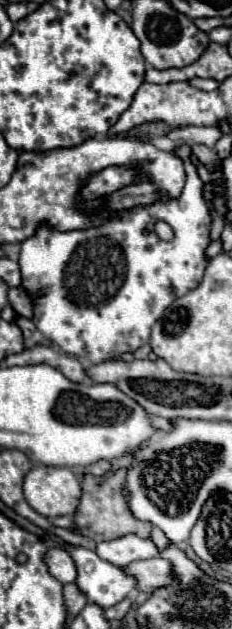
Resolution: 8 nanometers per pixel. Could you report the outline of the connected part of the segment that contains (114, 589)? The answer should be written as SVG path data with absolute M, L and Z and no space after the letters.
M45 530L45 540L51 540L55 546L59 546L59 548L63 548L63 550L67 550L67 552L71 554L71 558L73 558L75 564L77 564L77 572L79 572L79 574L77 574L77 586L85 592L85 596L89 598L89 602L95 602L95 604L99 604L101 608L109 608L109 606L119 604L123 598L127 598L129 592L137 586L135 576L127 574L123 568L119 568L119 566L115 566L115 564L111 564L111 562L101 560L95 552L91 552L91 550L87 550L87 548L69 544L69 542L65 542L63 538L59 538L57 534L53 534L53 532L49 532L49 530Z

